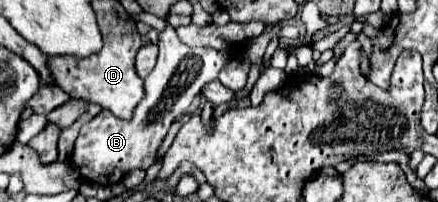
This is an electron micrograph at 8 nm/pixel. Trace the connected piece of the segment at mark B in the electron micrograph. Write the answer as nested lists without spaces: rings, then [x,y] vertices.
[[[167,26],[159,34],[159,58],[157,58],[153,72],[145,78],[145,98],[133,110],[133,118],[123,120],[123,118],[113,116],[109,110],[101,110],[91,122],[81,126],[81,132],[75,140],[75,148],[71,154],[71,164],[77,166],[81,178],[91,182],[91,184],[109,186],[109,184],[117,184],[127,172],[131,172],[135,168],[147,170],[157,160],[157,150],[159,150],[169,126],[173,124],[173,120],[187,112],[191,100],[203,90],[205,84],[217,80],[219,72],[227,66],[229,60],[231,60],[229,52],[219,52],[219,50],[215,52],[215,48],[189,48],[189,46],[185,46],[183,42],[177,40],[175,28]]]

